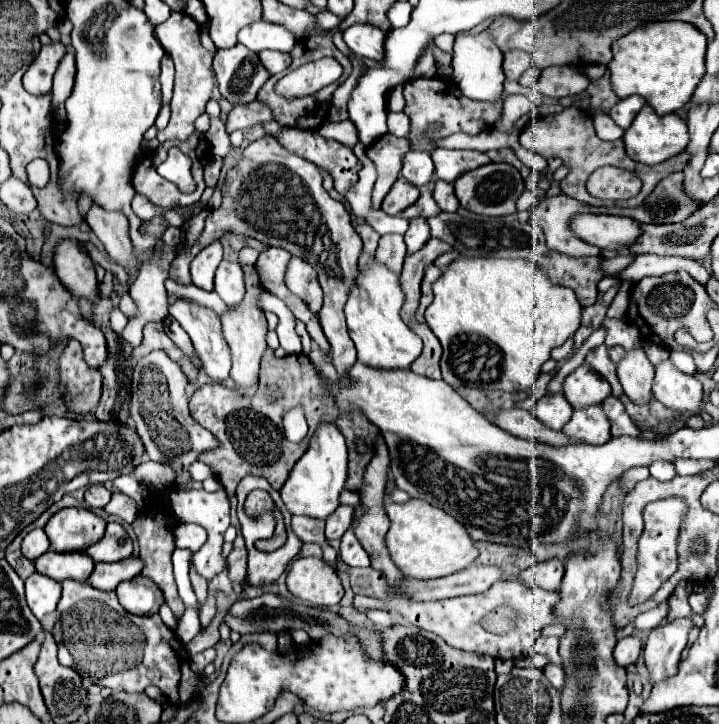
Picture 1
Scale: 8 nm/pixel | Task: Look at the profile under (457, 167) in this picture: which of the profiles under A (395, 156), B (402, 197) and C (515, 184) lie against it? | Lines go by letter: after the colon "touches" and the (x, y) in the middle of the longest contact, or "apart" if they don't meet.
A: apart
B: apart
C: touches (471, 170)

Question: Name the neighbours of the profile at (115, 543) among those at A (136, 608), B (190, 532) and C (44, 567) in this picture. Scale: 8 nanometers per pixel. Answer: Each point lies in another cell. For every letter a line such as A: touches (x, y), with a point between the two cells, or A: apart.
A: apart
B: apart
C: touches (90, 556)

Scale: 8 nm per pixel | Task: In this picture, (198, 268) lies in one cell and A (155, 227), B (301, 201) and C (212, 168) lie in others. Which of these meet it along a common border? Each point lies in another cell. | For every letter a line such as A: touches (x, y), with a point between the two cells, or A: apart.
A: apart
B: touches (196, 254)
C: apart

